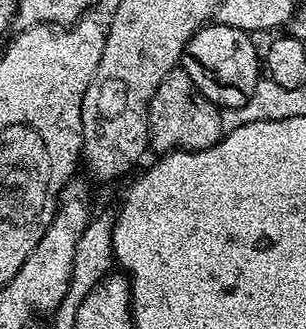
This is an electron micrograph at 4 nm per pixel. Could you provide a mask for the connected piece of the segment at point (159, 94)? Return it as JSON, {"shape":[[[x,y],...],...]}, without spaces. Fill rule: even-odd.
{"shape":[[[177,66],[168,71],[166,78],[154,90],[152,101],[148,104],[148,142],[156,154],[170,152],[197,152],[214,146],[220,141],[221,109],[207,100],[190,82],[190,74]]]}

